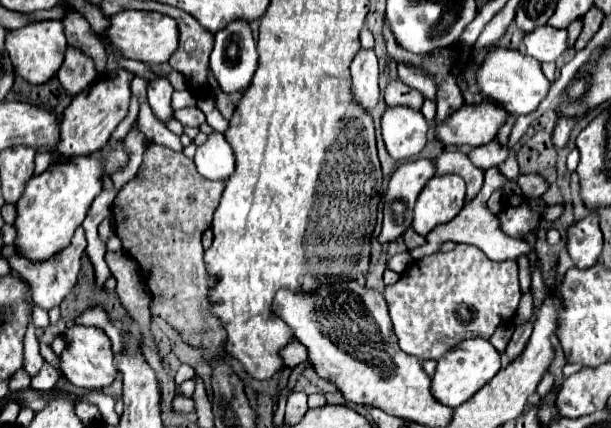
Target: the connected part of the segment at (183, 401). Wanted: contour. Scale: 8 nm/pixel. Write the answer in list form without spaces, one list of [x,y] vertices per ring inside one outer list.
[[[176,394],[176,398],[172,400],[172,408],[176,412],[194,412],[194,400],[186,398],[182,394]]]

